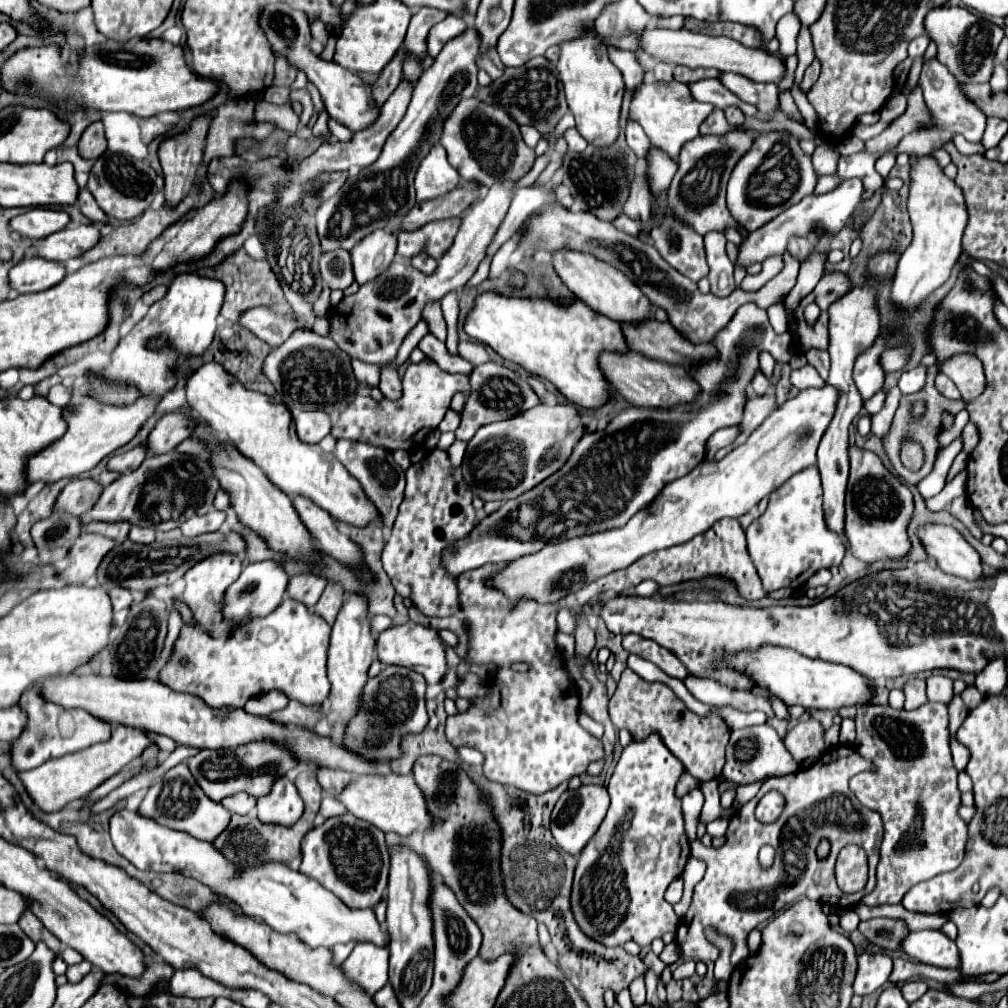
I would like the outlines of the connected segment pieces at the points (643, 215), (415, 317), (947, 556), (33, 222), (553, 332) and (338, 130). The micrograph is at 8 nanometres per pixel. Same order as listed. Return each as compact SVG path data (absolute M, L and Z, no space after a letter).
M645 173L635 175L631 183L631 195L625 203L625 213L631 219L649 219L651 207L651 191Z
M503 181L491 185L489 193L465 211L453 245L441 257L435 275L423 275L417 269L405 265L401 259L395 259L383 275L359 287L355 295L345 297L343 307L337 307L331 313L331 339L345 353L365 363L383 365L379 389L385 399L395 401L401 395L401 379L397 375L397 367L393 367L391 361L395 359L405 335L421 319L421 311L427 301L439 301L445 293L463 287L473 277L487 253L487 247L495 237L495 231L499 229L499 223L503 221L503 215L507 213L507 207L511 205L515 185L517 181Z
M925 523L917 529L917 537L925 553L933 557L945 573L967 581L985 577L979 553L963 539L955 527Z
M31 209L11 221L11 229L29 237L43 239L51 233L57 233L69 225L71 217L65 211L55 209Z
M487 292L475 299L473 309L467 313L463 321L463 331L485 345L489 345L495 353L499 353L503 359L509 359L521 367L525 367L529 373L545 377L551 381L571 403L577 407L599 407L607 401L607 395L611 391L611 385L607 379L603 379L603 373L599 371L599 353L603 349L625 353L629 347L623 339L623 331L617 321L599 315L597 311L591 311L587 303L581 299L563 299L563 297L504 297L493 292Z
M329 117L329 129L331 129L331 135L337 139L337 141L347 141L347 139L351 139L351 131L347 131L347 127L343 127L343 125L339 125L335 119L331 119Z

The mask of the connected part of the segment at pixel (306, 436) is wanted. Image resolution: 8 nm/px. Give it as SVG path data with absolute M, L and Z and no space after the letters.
M303 411L295 419L297 435L305 443L319 443L331 431L331 419L323 411Z

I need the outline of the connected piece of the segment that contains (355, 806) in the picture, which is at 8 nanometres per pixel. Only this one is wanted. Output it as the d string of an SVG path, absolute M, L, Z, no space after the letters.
M355 775L351 783L347 783L347 787L337 795L337 799L347 807L349 813L385 831L388 846L405 844L417 851L423 844L423 831L433 823L431 815L427 813L425 797L415 785L413 775Z

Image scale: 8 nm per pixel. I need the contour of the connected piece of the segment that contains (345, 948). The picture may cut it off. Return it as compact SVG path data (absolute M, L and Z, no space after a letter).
M351 941L351 943L345 943L345 945L335 945L333 947L333 953L335 953L335 963L343 963L347 957L349 957L349 953L353 951L353 947L355 947L355 941Z

